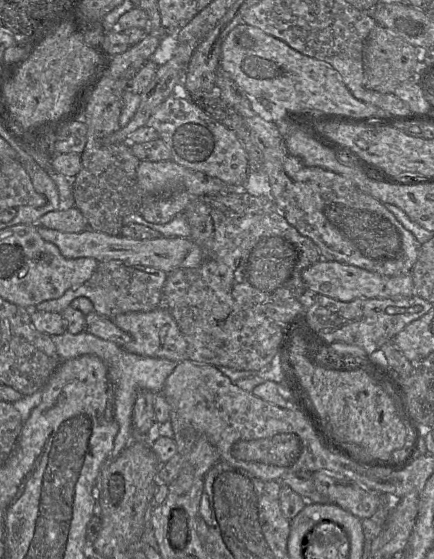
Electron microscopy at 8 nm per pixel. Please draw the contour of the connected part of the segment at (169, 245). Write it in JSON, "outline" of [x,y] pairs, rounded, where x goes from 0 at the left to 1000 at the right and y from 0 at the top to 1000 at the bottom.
{"outline":[[[85,404],[90,420],[127,436],[150,462],[217,462],[228,469],[279,465],[300,472],[355,478],[382,488],[415,479],[447,479],[463,472],[468,454],[463,444],[433,424],[371,424],[357,428],[304,428],[283,420],[253,420],[203,410],[184,417],[154,417]]]}

